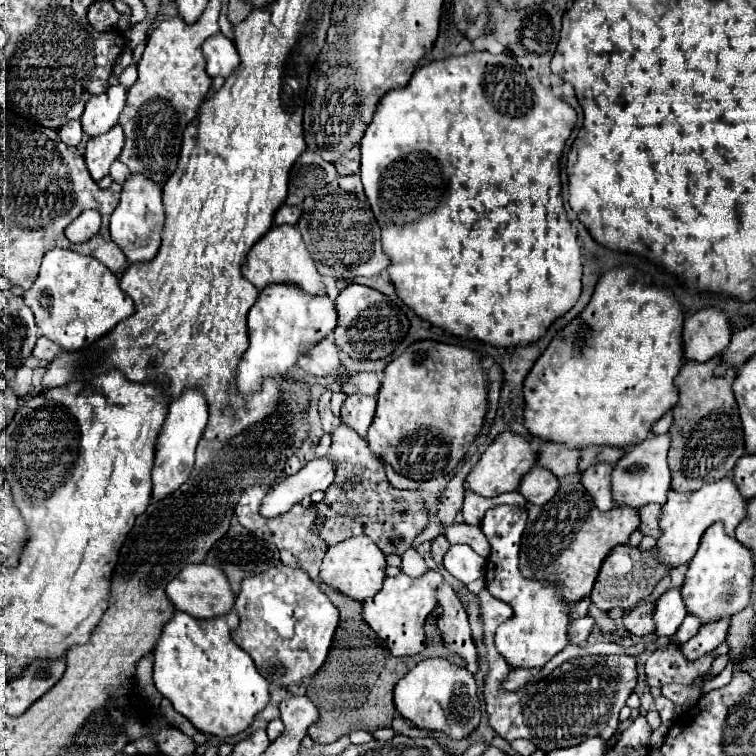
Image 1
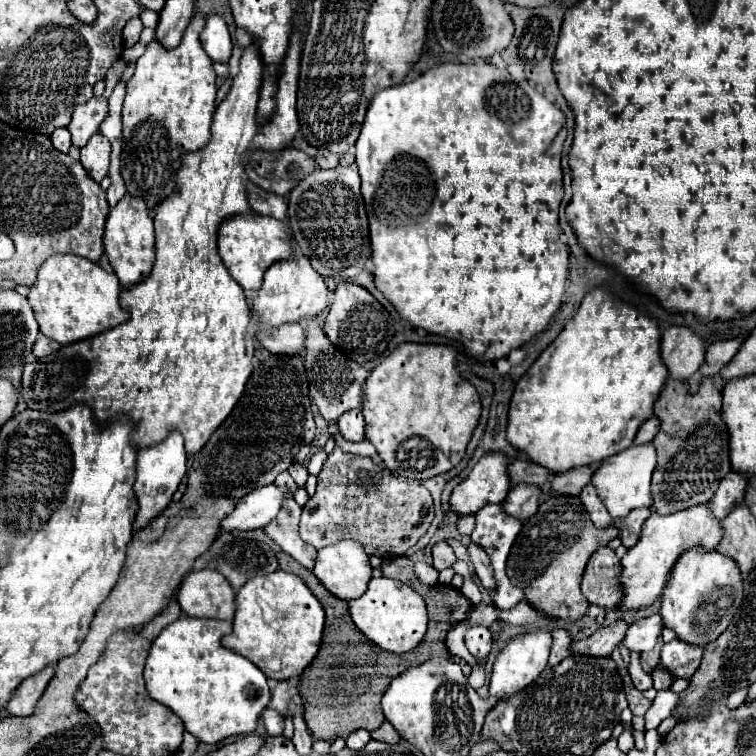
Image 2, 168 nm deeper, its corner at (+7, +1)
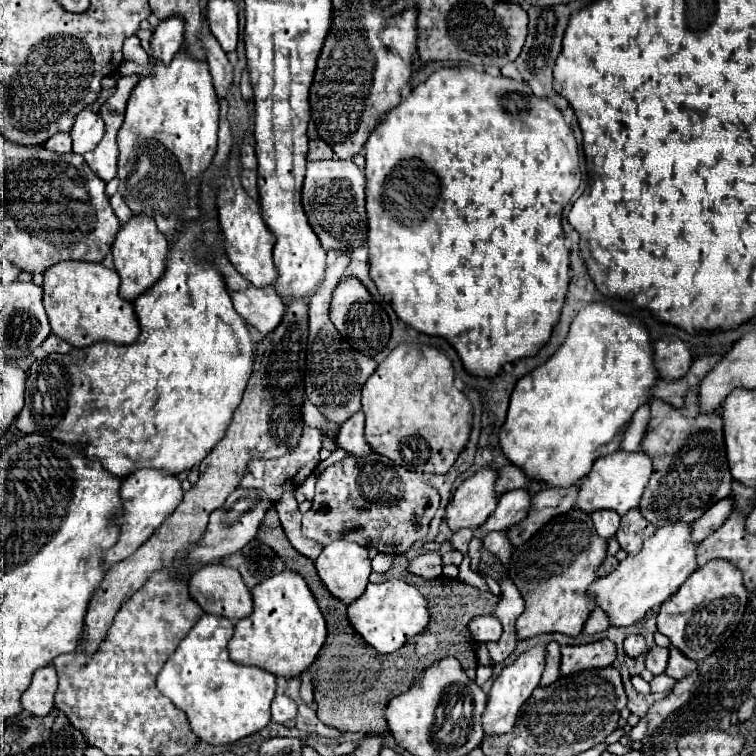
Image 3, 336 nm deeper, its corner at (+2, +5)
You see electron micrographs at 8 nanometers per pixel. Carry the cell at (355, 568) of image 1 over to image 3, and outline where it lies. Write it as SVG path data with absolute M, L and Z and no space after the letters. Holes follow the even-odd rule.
M332 541L330 545L326 545L320 557L316 559L316 571L324 587L346 605L364 593L368 585L368 575L372 573L368 551L358 543L350 543L350 541Z

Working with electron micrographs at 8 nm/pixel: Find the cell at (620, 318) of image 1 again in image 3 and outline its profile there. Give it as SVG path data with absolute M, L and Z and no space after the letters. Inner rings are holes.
M590 303L572 321L562 347L544 365L516 383L506 423L498 433L500 449L530 481L546 483L550 487L570 487L586 477L600 455L618 449L612 447L614 439L624 433L634 411L646 403L646 391L650 391L656 381L658 373L652 365L652 347L646 327L636 319L614 311L610 305Z

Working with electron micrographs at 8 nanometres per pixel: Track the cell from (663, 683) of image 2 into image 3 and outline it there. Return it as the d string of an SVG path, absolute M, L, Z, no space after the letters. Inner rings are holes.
M650 647L646 653L646 667L654 673L654 675L662 675L664 669L668 665L668 647Z

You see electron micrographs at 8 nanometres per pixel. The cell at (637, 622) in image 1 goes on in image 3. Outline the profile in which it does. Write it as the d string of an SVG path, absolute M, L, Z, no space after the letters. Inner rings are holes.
M596 641L588 645L576 647L562 647L562 663L560 663L560 677L568 677L580 671L590 671L598 667L608 667L616 659L616 647L612 641Z

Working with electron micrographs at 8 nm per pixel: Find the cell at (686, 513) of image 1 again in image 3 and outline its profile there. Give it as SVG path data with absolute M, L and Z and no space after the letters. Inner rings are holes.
M666 525L660 527L654 537L646 539L638 555L626 557L608 577L596 579L588 589L588 597L606 613L608 625L628 627L640 621L650 609L658 611L660 605L674 595L674 591L678 591L686 577L696 569L696 547L690 543L690 525Z

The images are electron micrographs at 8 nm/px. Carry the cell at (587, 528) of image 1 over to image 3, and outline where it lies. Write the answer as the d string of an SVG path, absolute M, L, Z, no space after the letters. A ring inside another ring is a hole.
M580 509L558 515L558 519L552 519L548 527L530 539L530 543L514 549L508 575L526 603L524 613L516 621L518 639L532 639L544 633L576 637L594 609L594 601L588 599L586 591L588 585L598 579L596 569L602 565L604 557L606 539L594 535L590 515Z

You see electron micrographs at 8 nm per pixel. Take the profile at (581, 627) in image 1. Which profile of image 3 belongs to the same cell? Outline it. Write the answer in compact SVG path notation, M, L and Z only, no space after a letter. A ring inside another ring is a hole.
M548 643L546 647L546 667L542 673L542 687L548 687L550 683L554 683L560 675L560 645L558 643Z

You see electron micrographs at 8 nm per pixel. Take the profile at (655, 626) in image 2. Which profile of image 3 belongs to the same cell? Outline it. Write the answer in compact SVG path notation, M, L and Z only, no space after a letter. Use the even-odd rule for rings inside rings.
M628 635L626 639L624 639L624 653L628 655L628 657L638 657L638 655L642 655L642 653L646 653L646 643L644 643L644 639L642 639L642 635Z

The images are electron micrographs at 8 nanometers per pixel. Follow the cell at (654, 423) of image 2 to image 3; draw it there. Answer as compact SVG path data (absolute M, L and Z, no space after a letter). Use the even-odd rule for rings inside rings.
M648 405L638 407L638 411L634 413L634 417L630 421L630 427L624 431L620 449L624 449L624 451L640 451L640 443L642 443L642 437L646 433L648 421L650 421L650 409L648 409Z

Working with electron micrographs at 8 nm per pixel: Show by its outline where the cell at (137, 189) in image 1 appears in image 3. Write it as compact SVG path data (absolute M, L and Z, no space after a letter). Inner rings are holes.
M134 215L130 223L124 223L116 235L112 255L114 265L120 275L120 295L126 301L134 301L142 293L146 293L166 271L166 259L168 259L168 239L156 229L154 219L148 215Z

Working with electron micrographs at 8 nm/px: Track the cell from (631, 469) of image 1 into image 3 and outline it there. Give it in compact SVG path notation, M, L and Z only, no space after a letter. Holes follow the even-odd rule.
M616 451L614 455L604 455L594 461L592 471L580 481L578 499L574 505L584 513L614 509L618 515L626 515L626 511L638 507L638 499L642 497L650 475L652 475L652 461L642 453Z

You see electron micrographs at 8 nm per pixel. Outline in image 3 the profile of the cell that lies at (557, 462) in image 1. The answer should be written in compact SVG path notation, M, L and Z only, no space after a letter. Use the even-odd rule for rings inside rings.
M506 465L506 467L498 469L498 479L496 479L496 485L494 485L498 495L512 491L512 489L522 489L526 485L528 485L528 479L522 473L522 469L518 469L516 465Z

